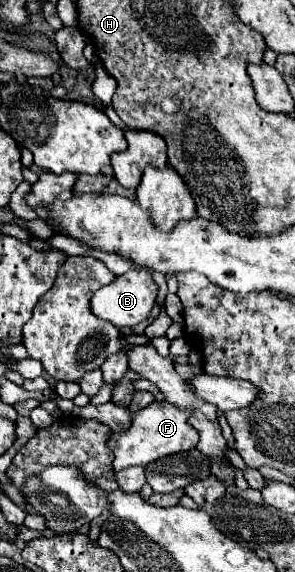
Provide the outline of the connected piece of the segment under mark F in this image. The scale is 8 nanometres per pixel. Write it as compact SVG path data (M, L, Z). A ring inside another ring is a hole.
M153 401L149 407L135 413L133 425L125 433L111 433L109 437L109 449L115 455L115 471L121 471L131 465L147 465L155 459L195 449L199 433L189 425L191 413L191 409L179 409L177 405L171 405L167 401Z

